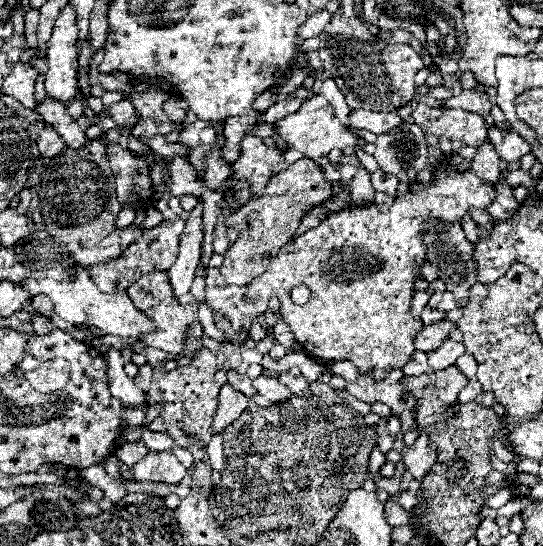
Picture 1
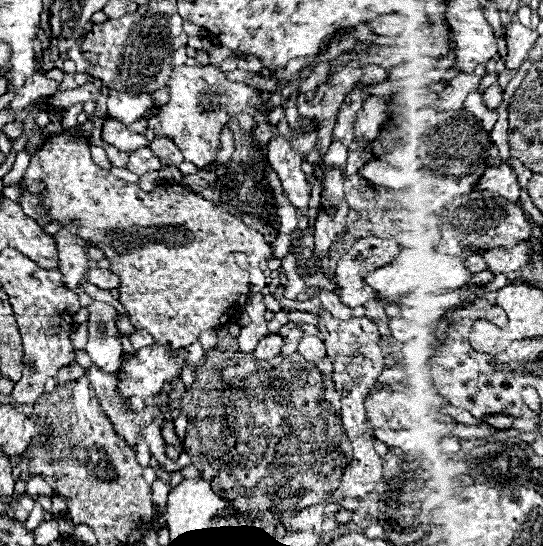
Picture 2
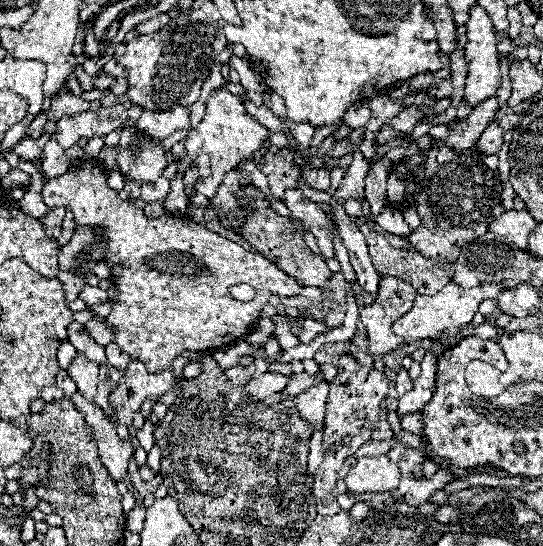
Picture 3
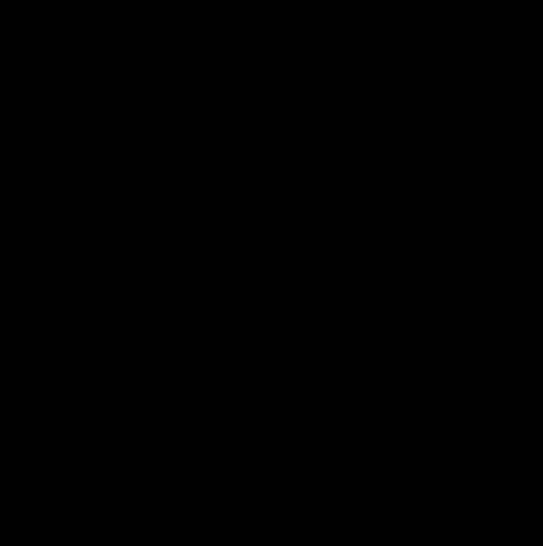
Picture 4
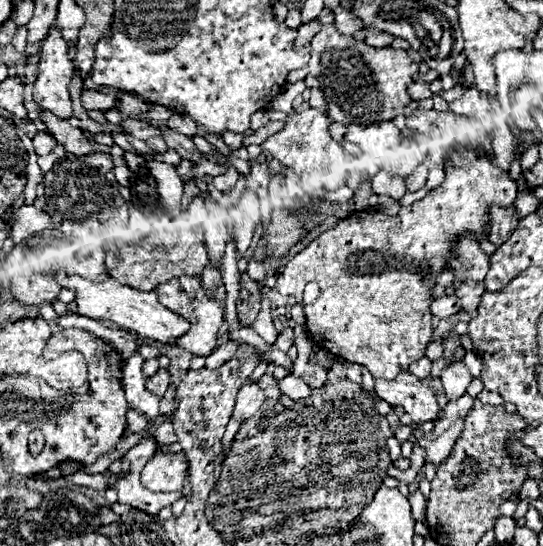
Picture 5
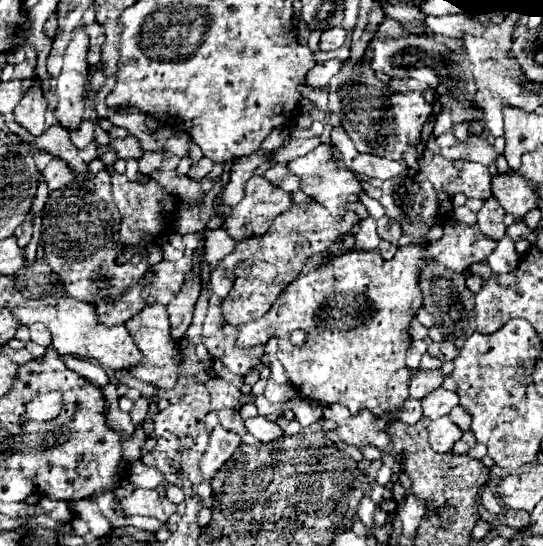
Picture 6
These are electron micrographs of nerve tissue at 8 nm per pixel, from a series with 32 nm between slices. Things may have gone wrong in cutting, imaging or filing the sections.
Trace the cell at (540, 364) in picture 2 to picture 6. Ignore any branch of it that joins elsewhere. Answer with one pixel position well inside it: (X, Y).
(77, 456)

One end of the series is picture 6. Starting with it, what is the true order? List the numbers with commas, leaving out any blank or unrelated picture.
6, 1, 3, 5, 2

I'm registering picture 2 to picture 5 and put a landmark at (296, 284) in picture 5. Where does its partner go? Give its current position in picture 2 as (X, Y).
(256, 251)

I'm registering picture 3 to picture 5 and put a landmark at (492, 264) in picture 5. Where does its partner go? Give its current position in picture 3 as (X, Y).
(54, 257)

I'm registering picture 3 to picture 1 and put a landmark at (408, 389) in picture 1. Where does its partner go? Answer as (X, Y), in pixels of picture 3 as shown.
(125, 380)

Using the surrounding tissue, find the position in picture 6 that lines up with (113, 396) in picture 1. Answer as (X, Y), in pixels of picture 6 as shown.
(107, 430)

